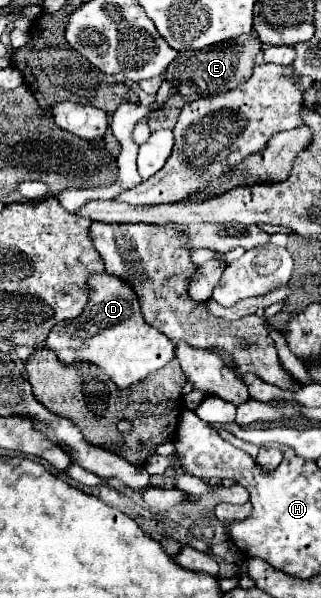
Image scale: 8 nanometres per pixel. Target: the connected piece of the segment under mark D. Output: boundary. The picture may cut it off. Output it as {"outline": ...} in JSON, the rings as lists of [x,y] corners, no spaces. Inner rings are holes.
{"outline":[[[100,274],[90,280],[90,286],[92,286],[90,302],[84,308],[84,312],[80,314],[80,318],[72,320],[72,324],[56,324],[56,328],[52,328],[52,332],[48,334],[48,340],[44,340],[44,346],[48,350],[52,350],[62,364],[76,366],[76,364],[86,362],[86,364],[98,366],[100,370],[104,370],[110,376],[110,380],[118,388],[128,388],[128,386],[132,386],[132,382],[144,380],[150,372],[160,370],[164,364],[168,364],[174,358],[174,344],[170,342],[170,338],[166,338],[160,330],[152,328],[142,318],[136,294],[126,282],[122,282],[120,278],[110,276],[110,274]]]}

